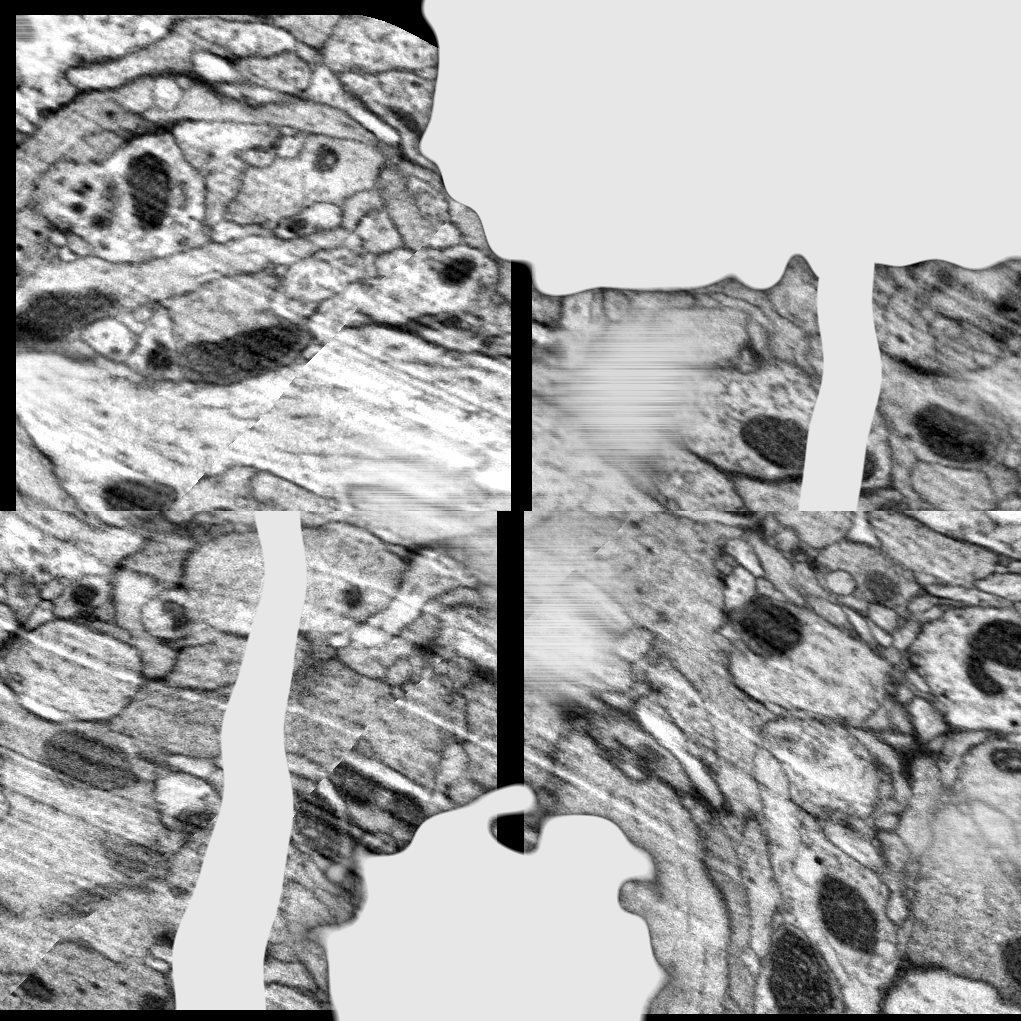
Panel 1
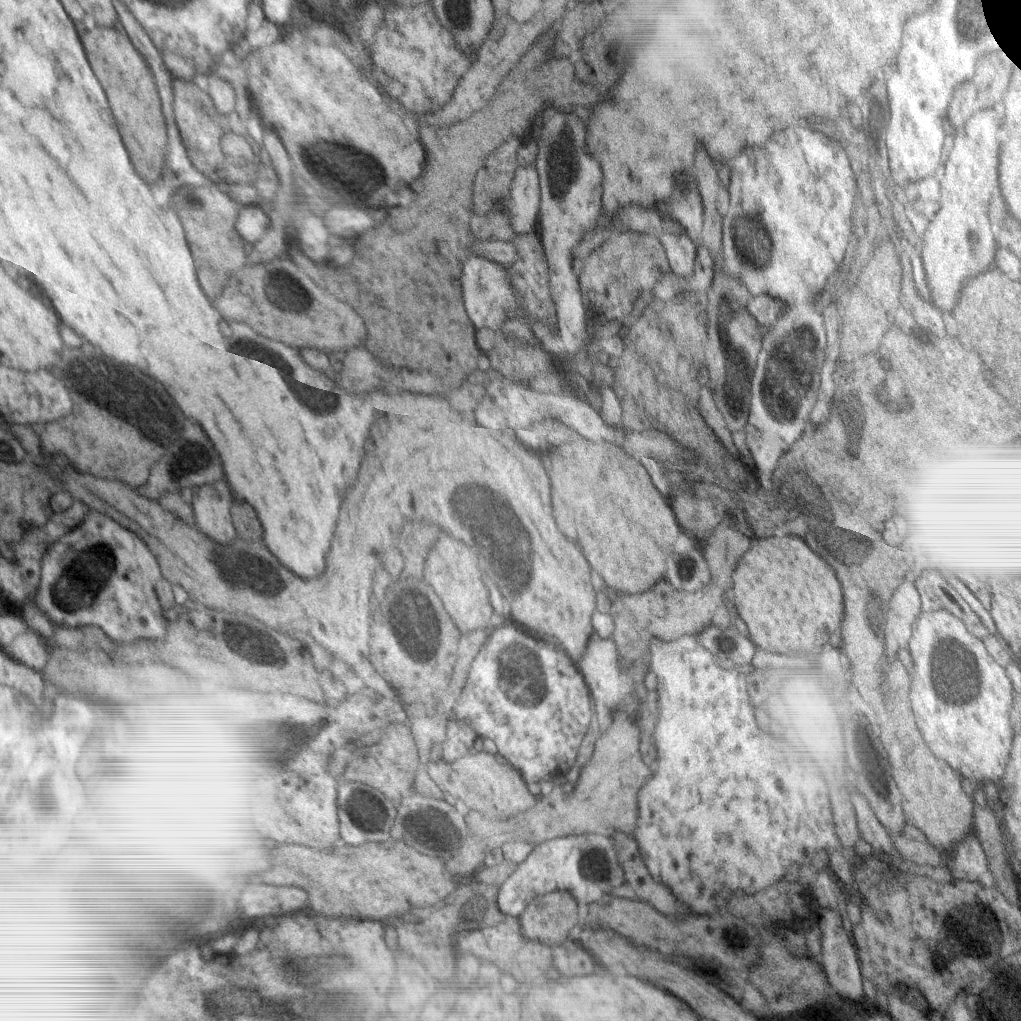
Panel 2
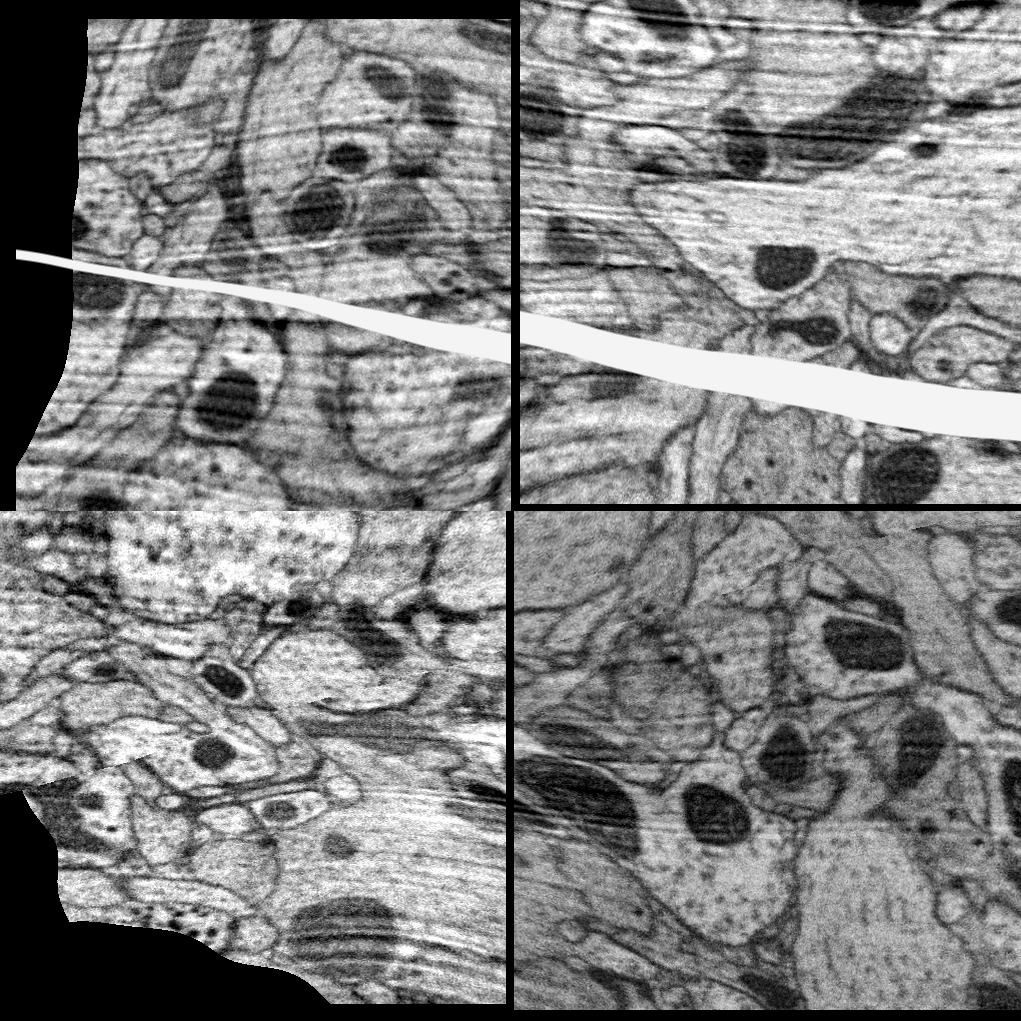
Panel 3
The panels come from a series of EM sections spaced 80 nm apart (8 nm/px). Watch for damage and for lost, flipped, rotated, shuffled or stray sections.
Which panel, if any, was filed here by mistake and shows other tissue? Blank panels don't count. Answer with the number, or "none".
none

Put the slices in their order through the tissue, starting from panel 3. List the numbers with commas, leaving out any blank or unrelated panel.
3, 2, 1

